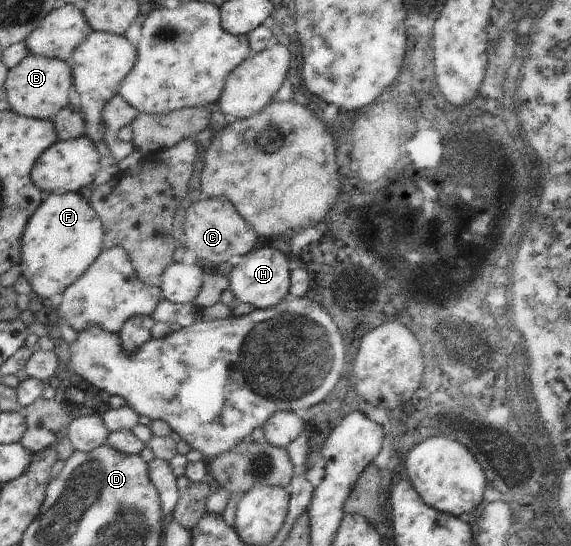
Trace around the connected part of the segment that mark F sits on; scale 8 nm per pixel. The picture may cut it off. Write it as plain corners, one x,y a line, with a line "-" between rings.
52,192
24,227
19,264
22,276
41,299
62,294
98,258
102,251
103,236
100,217
79,192

